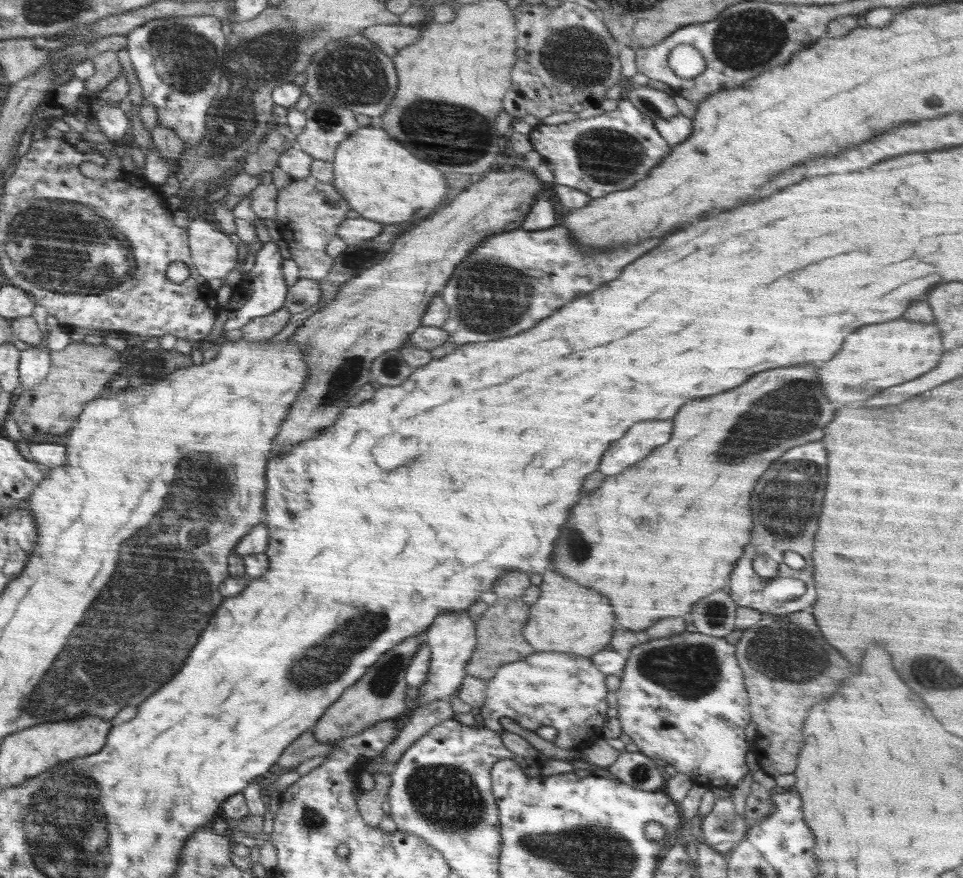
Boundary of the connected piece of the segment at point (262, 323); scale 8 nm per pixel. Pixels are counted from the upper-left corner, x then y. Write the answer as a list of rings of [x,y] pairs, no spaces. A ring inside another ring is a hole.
[[[286,308],[278,309],[265,317],[254,318],[241,329],[242,339],[247,342],[266,343],[279,334],[291,318]]]

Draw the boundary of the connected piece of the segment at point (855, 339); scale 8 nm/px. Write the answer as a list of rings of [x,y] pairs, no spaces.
[[[892,320],[884,324],[862,326],[850,336],[846,336],[842,350],[832,360],[824,362],[816,370],[816,376],[822,384],[824,396],[832,402],[848,404],[868,400],[874,394],[878,394],[878,390],[898,386],[906,380],[930,372],[944,352],[940,340],[940,332],[934,324]]]

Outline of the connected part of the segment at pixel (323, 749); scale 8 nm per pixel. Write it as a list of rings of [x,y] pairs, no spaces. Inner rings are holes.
[[[306,730],[296,740],[292,741],[278,757],[277,765],[286,770],[293,770],[302,762],[312,760],[316,756],[327,755],[334,749],[329,744],[318,743],[311,730]]]

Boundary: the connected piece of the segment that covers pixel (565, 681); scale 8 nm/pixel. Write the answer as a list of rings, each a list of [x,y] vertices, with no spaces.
[[[534,652],[518,662],[511,662],[506,666],[501,666],[496,675],[486,681],[484,696],[486,701],[480,707],[478,717],[484,722],[485,728],[500,735],[504,729],[499,723],[499,718],[510,718],[516,722],[520,728],[534,732],[540,726],[553,726],[558,730],[558,735],[554,739],[554,746],[562,750],[570,750],[577,747],[584,747],[592,736],[602,736],[602,726],[608,719],[606,712],[609,706],[606,702],[606,675],[602,674],[592,664],[592,660],[576,654],[566,654],[562,652]]]

